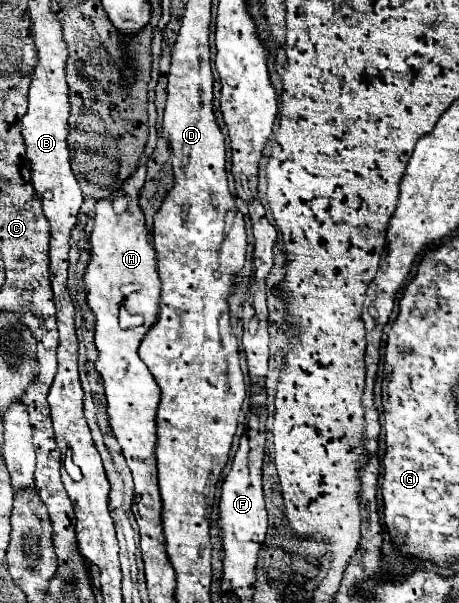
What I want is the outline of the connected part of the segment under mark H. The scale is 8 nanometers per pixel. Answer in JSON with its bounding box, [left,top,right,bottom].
[84,21,166,467]

